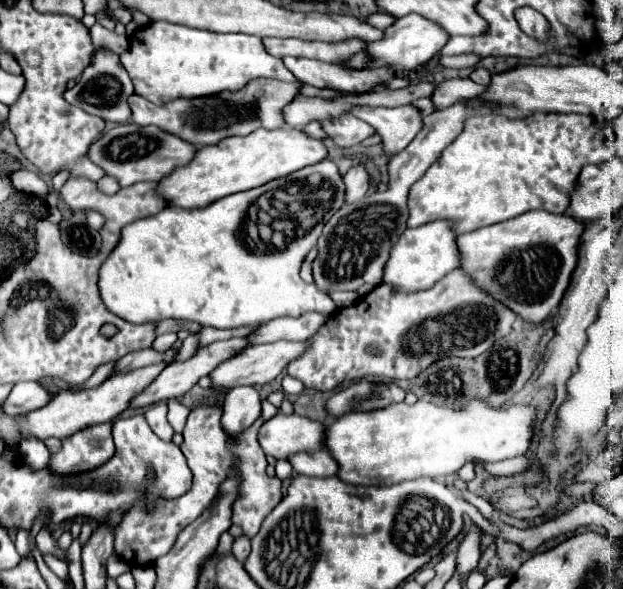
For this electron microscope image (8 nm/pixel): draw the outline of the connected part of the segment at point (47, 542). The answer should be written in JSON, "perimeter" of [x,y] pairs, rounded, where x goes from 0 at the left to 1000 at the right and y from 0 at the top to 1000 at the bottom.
{"perimeter":[[[66,900],[59,907],[59,930],[63,930],[66,941],[85,941],[85,944],[91,944],[98,951],[104,951],[104,944],[108,944],[104,934],[95,934],[91,917],[85,917],[85,910],[82,910],[79,900]]]}

